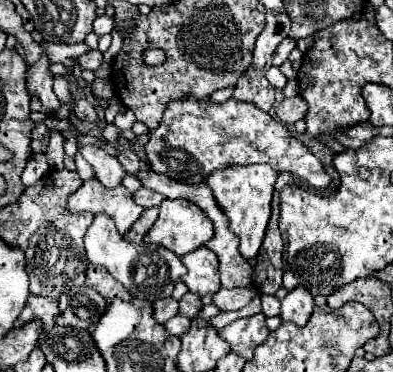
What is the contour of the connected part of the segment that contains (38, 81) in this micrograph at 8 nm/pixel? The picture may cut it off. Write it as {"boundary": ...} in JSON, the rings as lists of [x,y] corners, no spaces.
{"boundary":[[[43,55],[35,65],[27,69],[27,93],[31,97],[39,97],[41,105],[47,111],[57,113],[61,109],[61,99],[53,91],[53,73],[49,71],[49,59]]]}

